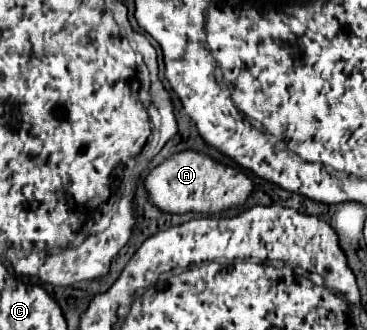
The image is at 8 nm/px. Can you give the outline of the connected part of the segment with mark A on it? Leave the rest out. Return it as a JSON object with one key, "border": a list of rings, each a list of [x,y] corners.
{"border":[[[183,151],[175,153],[167,161],[163,161],[159,167],[155,167],[145,177],[145,187],[151,193],[151,201],[167,213],[221,213],[223,209],[235,207],[245,203],[249,197],[253,183],[247,179],[247,175],[235,167],[223,165],[213,161],[207,155],[195,153],[195,151]]]}

